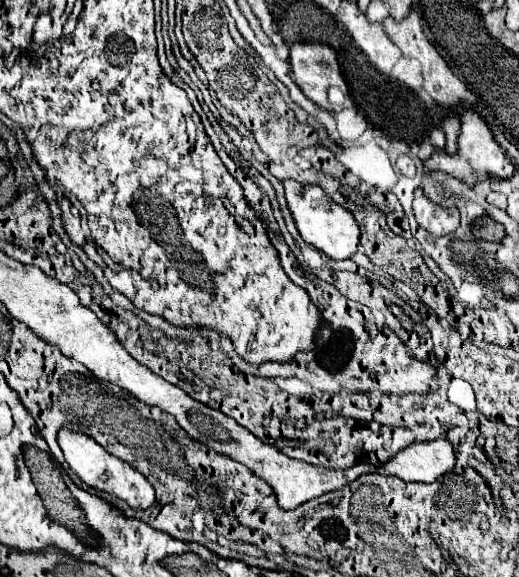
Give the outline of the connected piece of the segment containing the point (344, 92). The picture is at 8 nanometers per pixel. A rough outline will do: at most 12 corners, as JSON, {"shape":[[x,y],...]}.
{"shape":[[320,43],[290,47],[294,83],[318,107],[354,106],[336,53]]}

